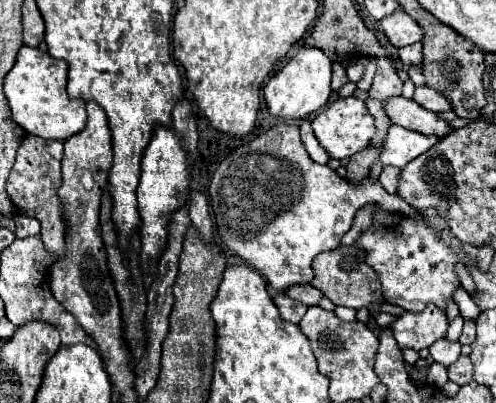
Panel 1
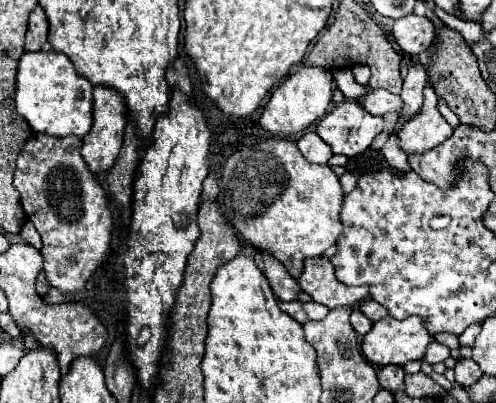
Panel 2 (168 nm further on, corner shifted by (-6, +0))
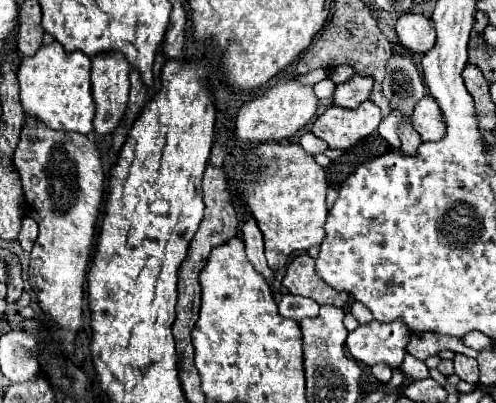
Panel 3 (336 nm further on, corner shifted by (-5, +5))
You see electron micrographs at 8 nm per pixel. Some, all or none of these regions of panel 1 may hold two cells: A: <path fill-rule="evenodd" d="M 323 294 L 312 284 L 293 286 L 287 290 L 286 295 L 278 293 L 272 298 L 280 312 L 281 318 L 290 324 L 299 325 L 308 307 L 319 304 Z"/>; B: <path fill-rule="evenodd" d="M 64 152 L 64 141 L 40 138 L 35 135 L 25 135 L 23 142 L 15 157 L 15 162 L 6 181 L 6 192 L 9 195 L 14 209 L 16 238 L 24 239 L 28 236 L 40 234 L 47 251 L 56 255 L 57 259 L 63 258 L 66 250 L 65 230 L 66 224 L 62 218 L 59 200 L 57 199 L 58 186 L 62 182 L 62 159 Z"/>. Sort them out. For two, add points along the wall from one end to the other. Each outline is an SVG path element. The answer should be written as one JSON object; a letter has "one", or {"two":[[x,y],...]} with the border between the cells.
{"A":{"two":[[285,295],[297,300],[308,306]]},"B":{"two":[[16,212],[34,217],[40,224],[40,233]]}}

